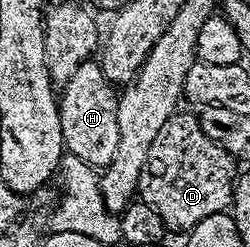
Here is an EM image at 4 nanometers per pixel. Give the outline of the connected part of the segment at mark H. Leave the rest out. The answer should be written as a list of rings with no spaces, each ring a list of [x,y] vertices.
[[[87,63],[80,70],[80,82],[69,84],[58,101],[64,149],[88,165],[107,167],[113,164],[120,147],[120,126],[117,119],[119,94],[104,75],[101,64]]]

